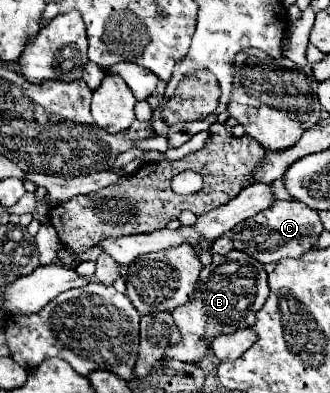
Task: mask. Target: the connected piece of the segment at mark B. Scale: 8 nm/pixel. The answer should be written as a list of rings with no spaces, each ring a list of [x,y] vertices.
[[[237,249],[229,251],[227,255],[213,255],[211,265],[201,269],[197,287],[189,301],[173,309],[175,325],[181,331],[181,343],[169,347],[169,351],[165,351],[165,357],[185,363],[199,363],[209,351],[209,343],[201,341],[211,341],[221,333],[235,333],[237,329],[253,325],[255,313],[259,307],[263,307],[267,295],[269,287],[263,263],[257,263],[257,259]]]

